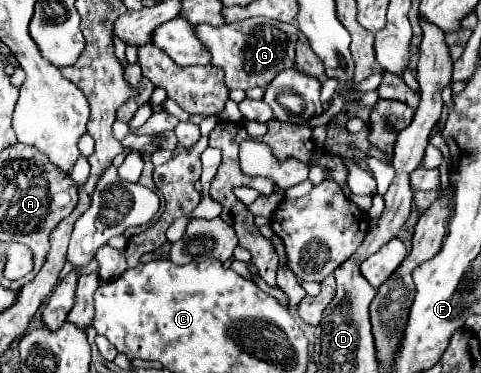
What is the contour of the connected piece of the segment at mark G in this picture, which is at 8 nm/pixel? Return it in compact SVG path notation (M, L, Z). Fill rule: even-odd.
M251 17L239 23L221 27L207 27L207 23L195 27L195 35L201 45L211 53L211 65L225 71L225 85L229 89L267 87L271 79L285 67L295 67L295 43L297 27L267 17Z

